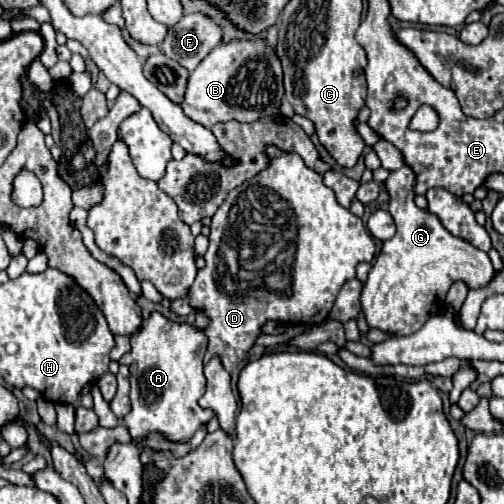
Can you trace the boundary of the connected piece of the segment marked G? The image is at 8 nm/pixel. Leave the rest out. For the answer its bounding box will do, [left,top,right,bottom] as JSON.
[362,166,494,336]

